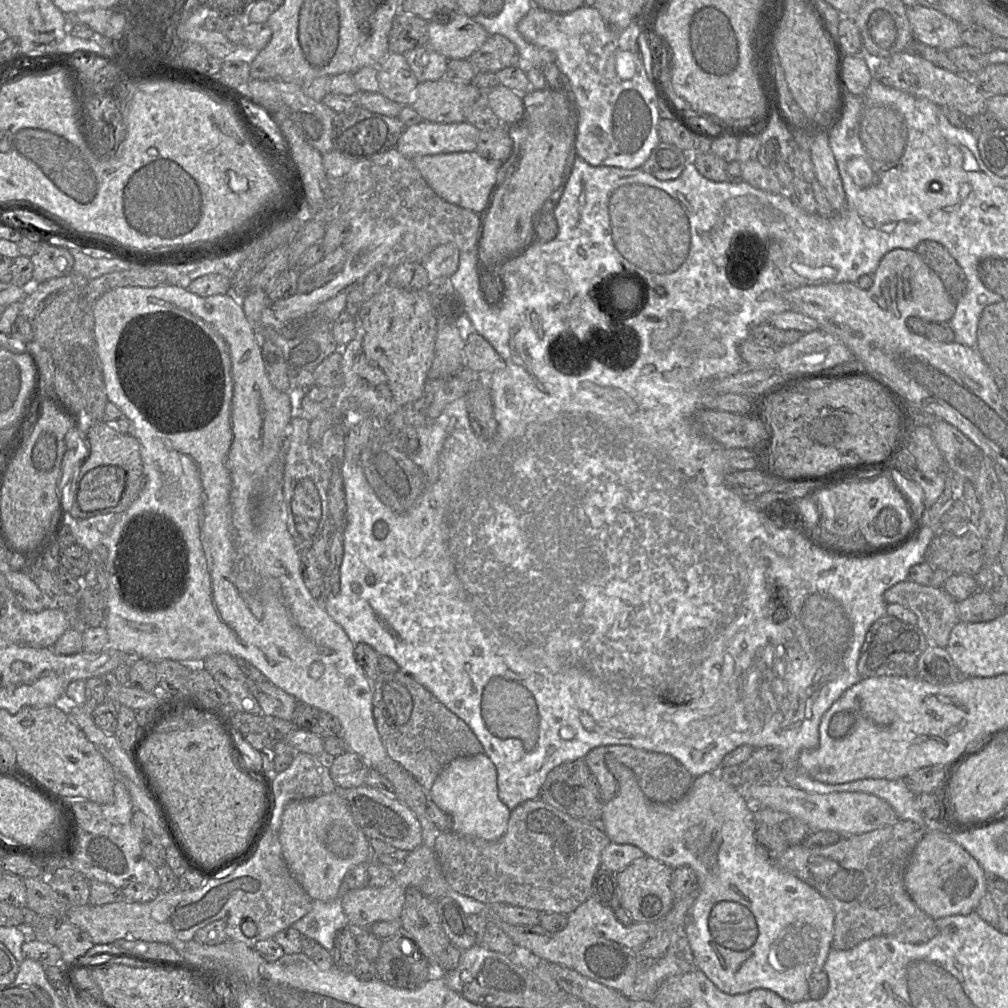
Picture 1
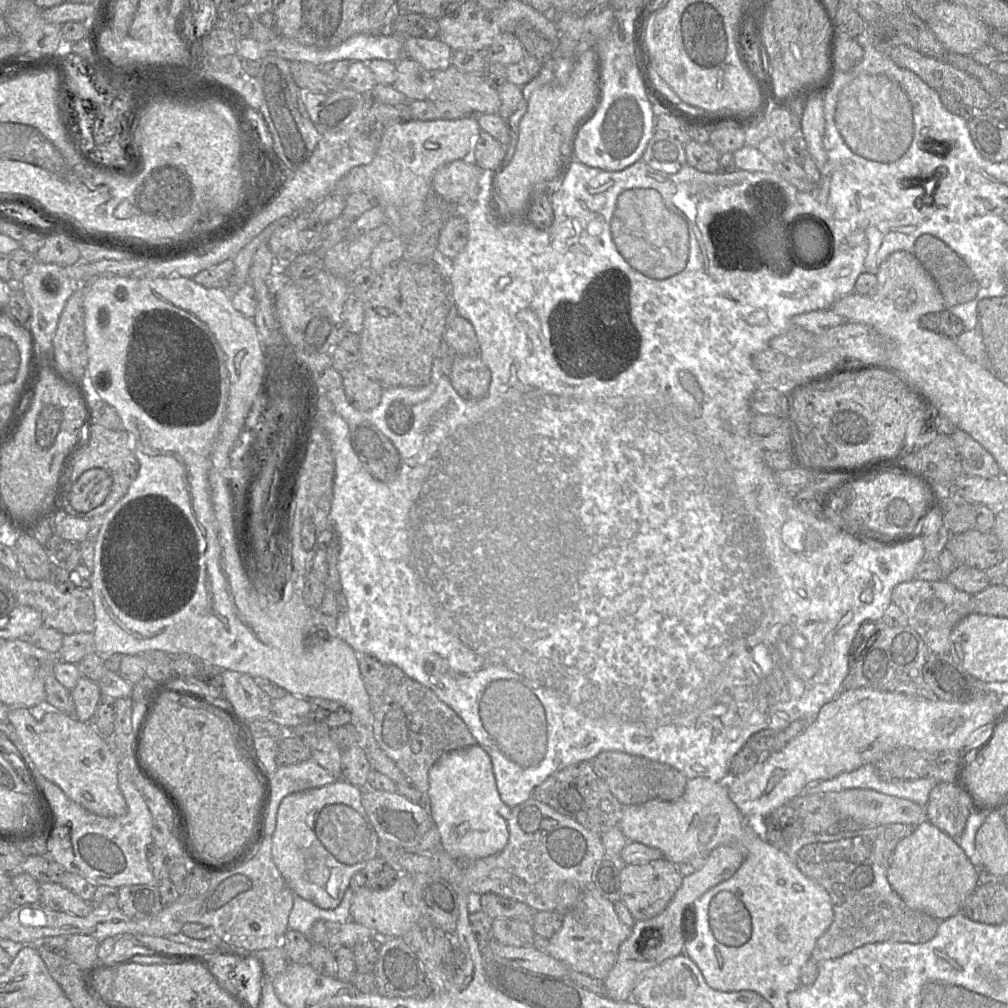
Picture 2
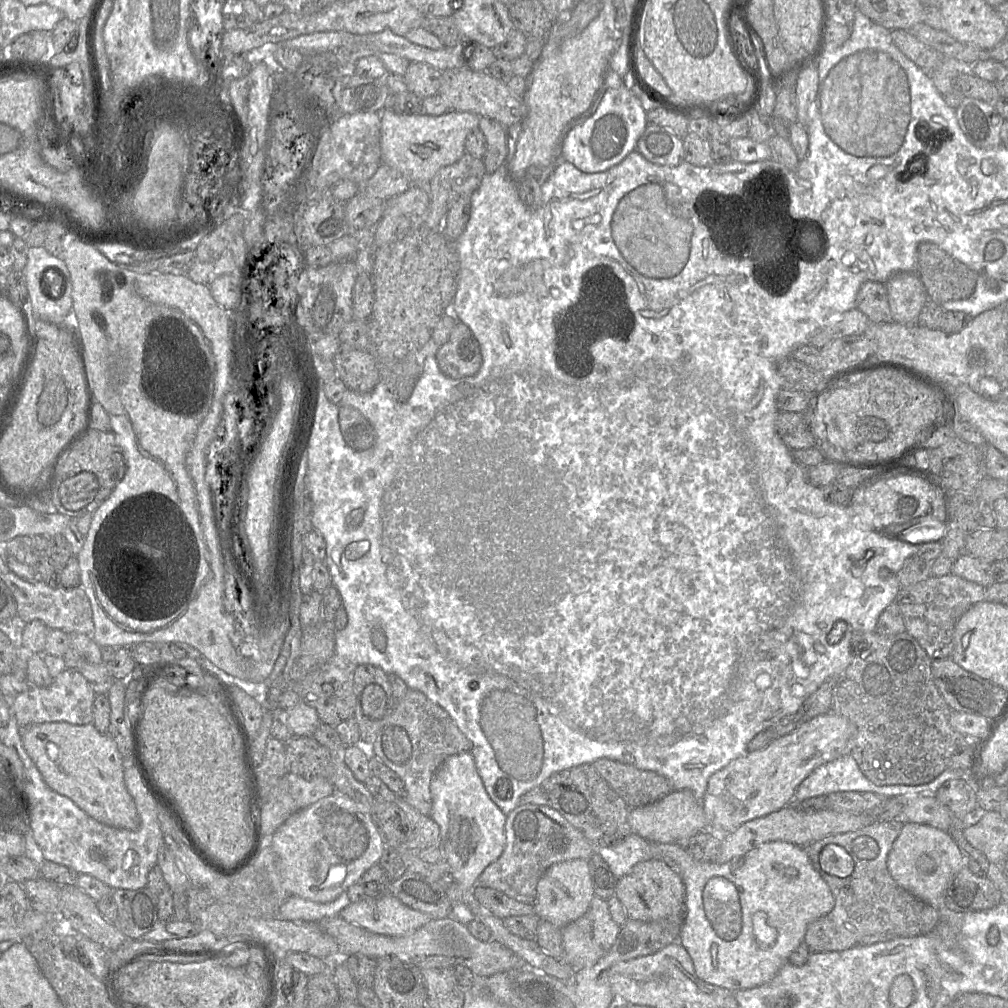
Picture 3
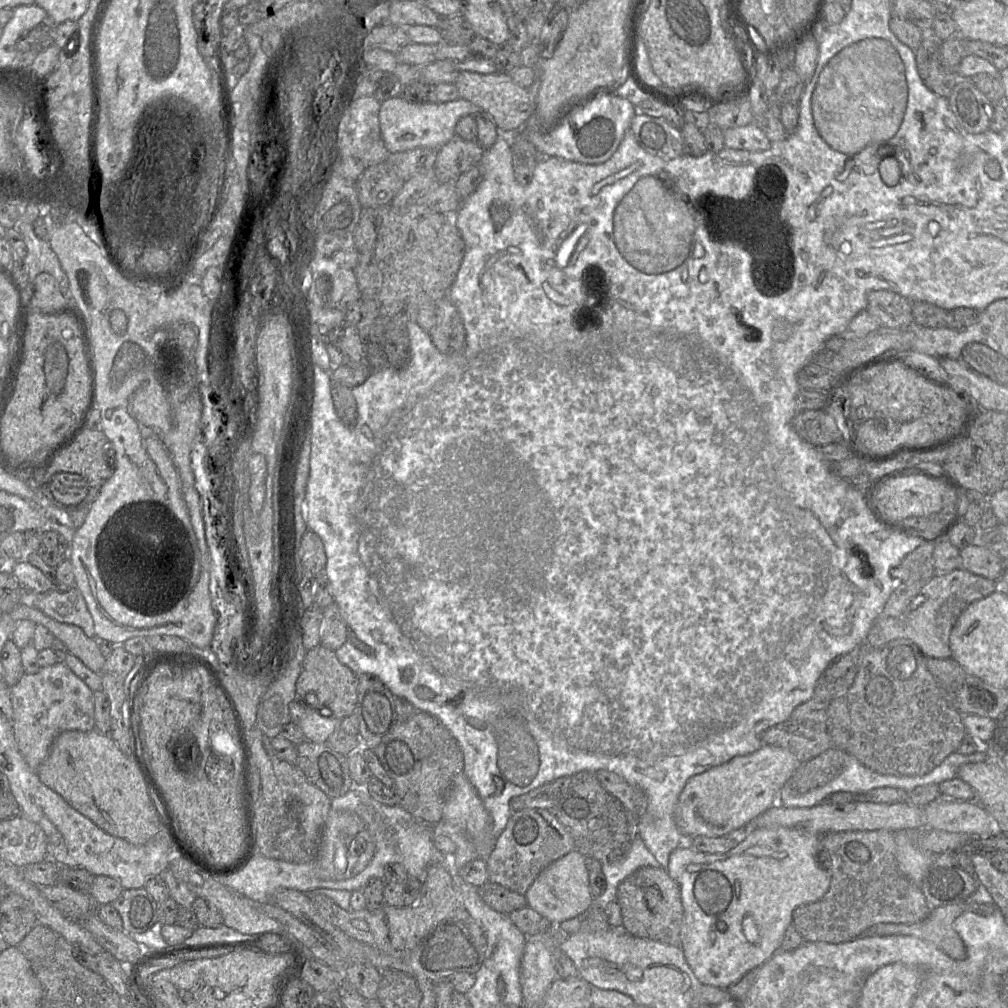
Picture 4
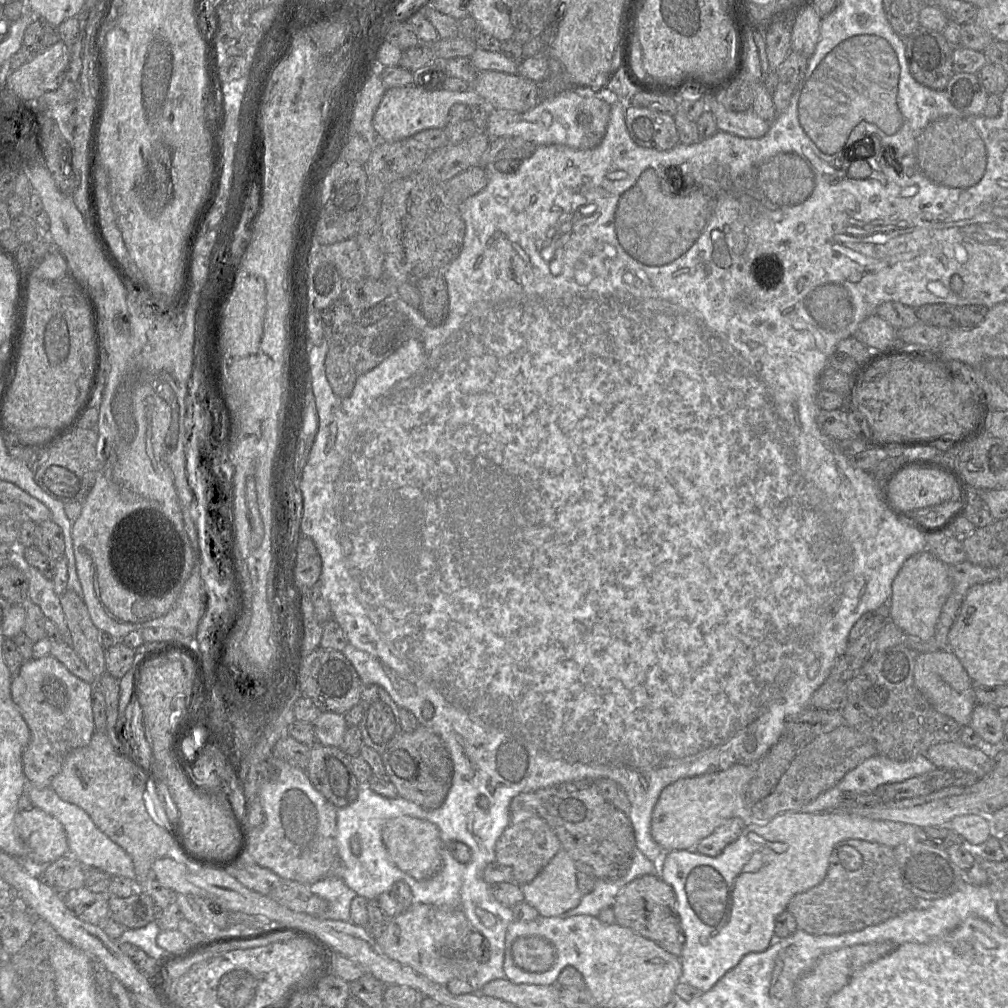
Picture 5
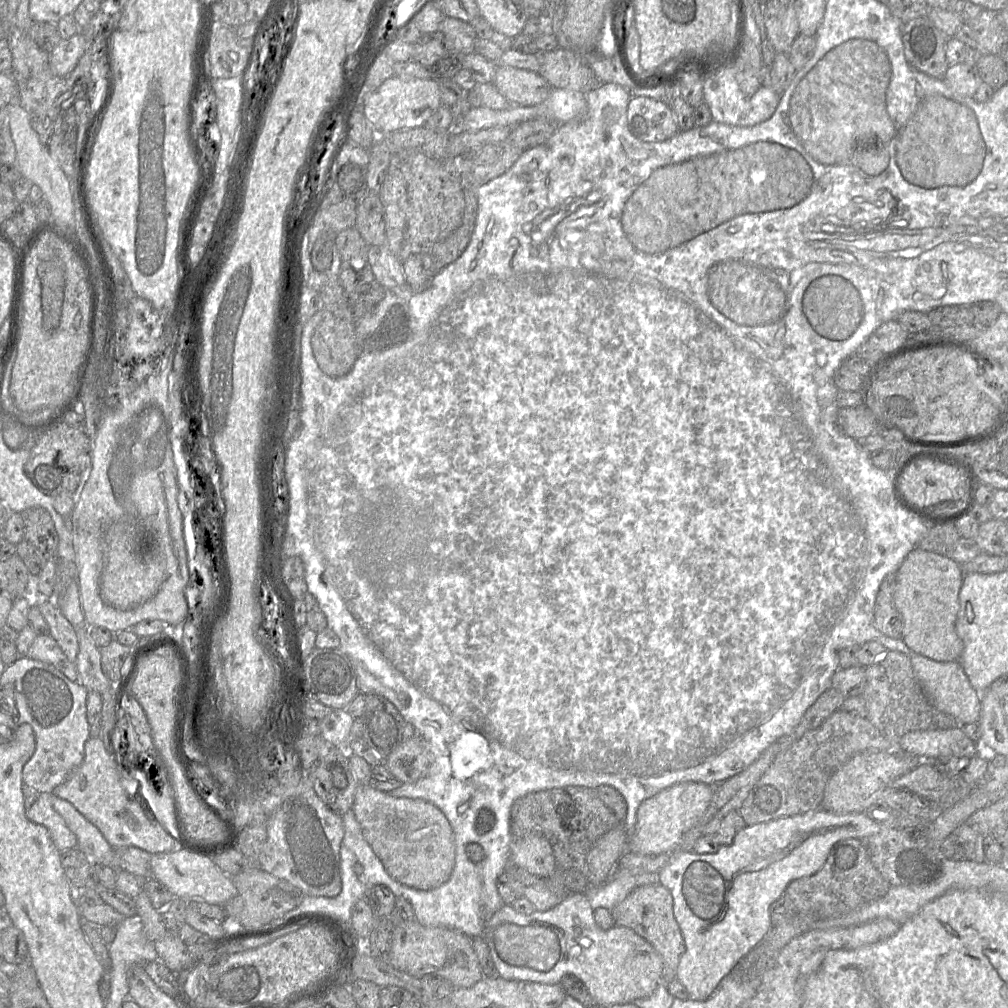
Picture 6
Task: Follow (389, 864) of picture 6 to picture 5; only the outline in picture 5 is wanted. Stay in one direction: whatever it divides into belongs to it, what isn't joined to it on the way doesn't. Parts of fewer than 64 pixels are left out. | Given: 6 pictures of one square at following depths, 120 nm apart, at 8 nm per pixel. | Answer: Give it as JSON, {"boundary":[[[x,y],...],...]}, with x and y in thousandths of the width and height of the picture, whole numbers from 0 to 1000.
{"boundary":[[[407,810],[389,812],[380,819],[378,830],[387,854],[402,867],[413,873],[422,873],[437,863],[438,831],[430,816]]]}

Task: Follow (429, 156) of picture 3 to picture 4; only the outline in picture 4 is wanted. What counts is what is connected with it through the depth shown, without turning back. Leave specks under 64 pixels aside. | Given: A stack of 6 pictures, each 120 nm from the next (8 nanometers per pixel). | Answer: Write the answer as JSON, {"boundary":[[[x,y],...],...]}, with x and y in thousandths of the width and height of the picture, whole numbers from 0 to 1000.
{"boundary":[[[398,95],[378,101],[376,125],[379,138],[386,153],[401,151],[415,146],[437,148],[451,135],[454,119],[462,114],[478,110],[469,102],[453,98],[441,102],[406,101]]]}

